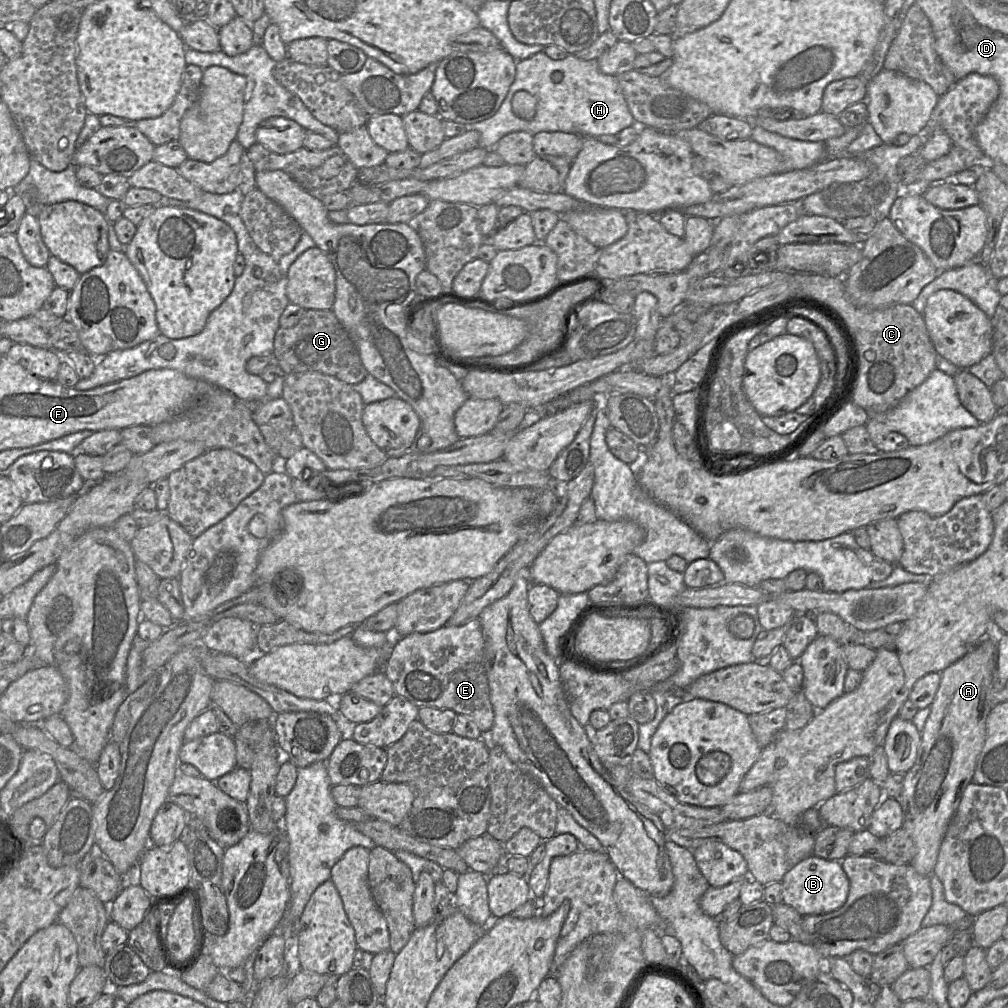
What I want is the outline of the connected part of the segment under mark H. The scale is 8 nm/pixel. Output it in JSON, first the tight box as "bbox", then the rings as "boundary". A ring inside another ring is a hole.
{"bbox":[468,51,637,150],"boundary":[[[543,51],[517,61],[515,80],[499,110],[492,117],[470,125],[468,129],[479,132],[478,147],[493,150],[497,142],[511,132],[525,131],[535,135],[560,131],[597,138],[600,135],[617,135],[633,125],[637,124],[616,75],[603,73],[597,59],[582,60],[575,54],[568,54],[564,59],[554,60]],[[555,71],[561,71],[564,75],[559,83],[552,79]],[[519,90],[528,91],[537,100],[537,111],[531,120],[522,119],[513,112],[512,98]]]}

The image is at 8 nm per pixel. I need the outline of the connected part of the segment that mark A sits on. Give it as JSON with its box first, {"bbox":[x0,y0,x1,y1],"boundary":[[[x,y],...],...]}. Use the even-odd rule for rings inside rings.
{"bbox":[898,632,998,876],"boundary":[[[994,632],[985,637],[965,656],[941,672],[939,688],[921,731],[916,761],[904,774],[903,787],[898,799],[904,813],[903,828],[909,833],[916,846],[916,854],[910,864],[921,875],[930,876],[933,873],[941,842],[965,788],[973,781],[977,759],[986,740],[986,719],[994,707],[991,706],[991,690],[995,683],[998,658],[998,647],[994,636],[998,637],[998,633]]]}

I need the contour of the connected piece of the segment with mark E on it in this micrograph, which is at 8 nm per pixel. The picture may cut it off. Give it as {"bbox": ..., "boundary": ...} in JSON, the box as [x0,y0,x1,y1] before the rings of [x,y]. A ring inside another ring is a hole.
{"bbox":[383,617,494,735],"boundary":[[[478,617],[460,626],[444,625],[431,632],[398,638],[383,672],[394,686],[394,695],[406,698],[418,708],[452,709],[471,717],[482,735],[491,730],[494,711],[486,671],[485,637]]]}

